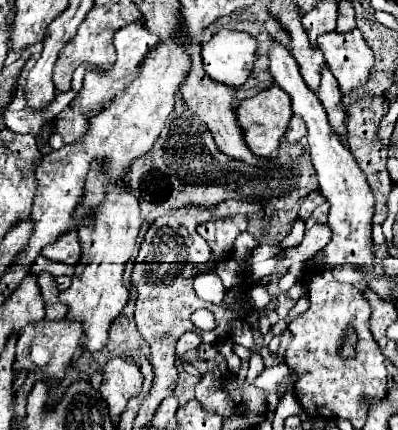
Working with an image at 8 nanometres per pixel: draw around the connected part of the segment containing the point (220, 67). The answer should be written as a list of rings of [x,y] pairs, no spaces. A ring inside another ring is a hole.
[[[220,30],[202,48],[204,70],[216,82],[242,86],[252,74],[256,50],[258,42],[248,32]]]

